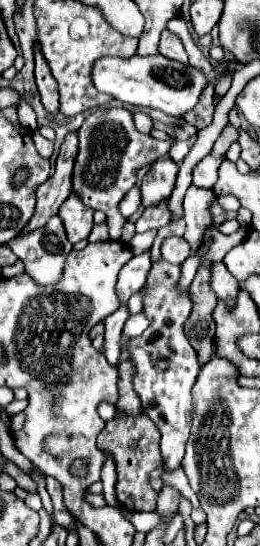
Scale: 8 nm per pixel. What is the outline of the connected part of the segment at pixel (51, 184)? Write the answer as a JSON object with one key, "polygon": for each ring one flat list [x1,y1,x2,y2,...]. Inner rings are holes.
{"polygon":[[69,133,65,137,65,143,61,145,55,173,37,187,37,209,33,215,33,221,23,229,23,233,39,229,45,225,45,221,59,211,59,205,69,197,71,193,71,171,73,171,73,161,77,155,77,133]]}

